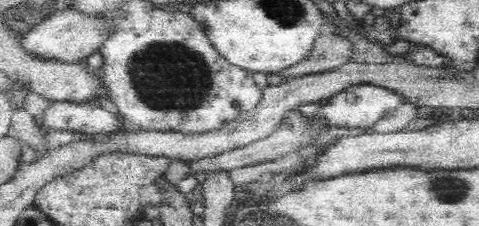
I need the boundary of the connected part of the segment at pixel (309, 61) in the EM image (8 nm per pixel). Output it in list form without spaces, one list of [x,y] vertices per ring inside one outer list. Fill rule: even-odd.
[[[324,34],[312,43],[306,57],[298,61],[295,65],[282,69],[278,77],[282,79],[298,79],[298,77],[308,77],[310,75],[320,75],[328,73],[342,65],[348,64],[351,45],[346,40],[338,38],[328,38]]]

